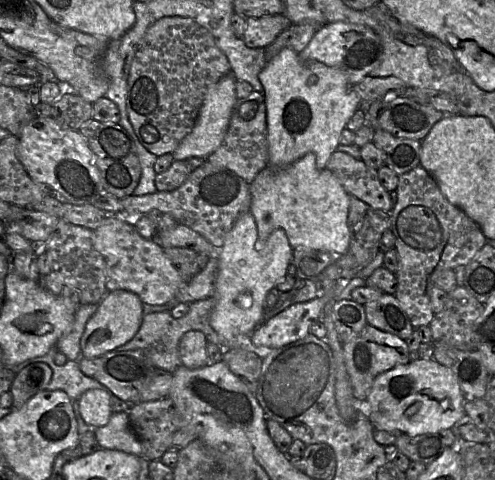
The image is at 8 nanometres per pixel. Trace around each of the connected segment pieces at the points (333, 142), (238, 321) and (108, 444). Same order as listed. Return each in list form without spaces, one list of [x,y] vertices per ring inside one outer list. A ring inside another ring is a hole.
[[[289,48],[282,49],[269,59],[258,77],[264,87],[266,101],[269,165],[286,166],[312,152],[316,155],[316,167],[319,170],[326,169],[330,156],[340,144],[341,132],[346,128],[354,111],[361,106],[361,98],[356,93],[354,85],[349,83],[339,69],[318,61],[306,61],[299,53]]]
[[[250,211],[235,221],[222,248],[217,249],[215,305],[209,317],[210,326],[219,335],[224,349],[239,348],[263,357],[265,350],[255,347],[251,336],[264,321],[264,302],[268,292],[287,275],[288,266],[293,261],[293,250],[283,229],[274,230],[265,241],[260,240]]]
[[[113,412],[105,426],[93,430],[99,448],[119,450],[142,457],[142,446],[130,428],[127,412]]]

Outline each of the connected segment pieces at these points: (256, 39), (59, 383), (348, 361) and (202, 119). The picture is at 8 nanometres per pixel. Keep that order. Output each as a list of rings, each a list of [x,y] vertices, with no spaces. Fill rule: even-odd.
[[[284,14],[248,17],[247,28],[242,36],[244,43],[251,48],[266,48],[292,22]]]
[[[56,345],[52,346],[44,356],[37,356],[25,360],[21,364],[9,367],[17,373],[23,367],[34,362],[44,362],[53,370],[53,375],[47,390],[63,390],[71,399],[77,400],[85,391],[89,389],[106,389],[94,378],[84,375],[78,365],[78,361],[67,360],[59,366],[54,362],[54,356],[58,352]]]
[[[367,324],[358,337],[343,344],[344,361],[354,397],[366,400],[374,379],[398,365],[409,363],[409,352],[405,340]]]
[[[229,73],[208,89],[193,129],[172,153],[175,160],[188,160],[192,157],[206,159],[219,148],[225,138],[233,107],[238,100],[235,86],[236,79]]]

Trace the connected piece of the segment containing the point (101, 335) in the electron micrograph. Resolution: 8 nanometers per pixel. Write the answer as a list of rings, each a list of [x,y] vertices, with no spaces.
[[[126,290],[108,292],[86,323],[80,339],[81,356],[99,358],[129,342],[138,332],[143,316],[144,304],[136,294]]]

